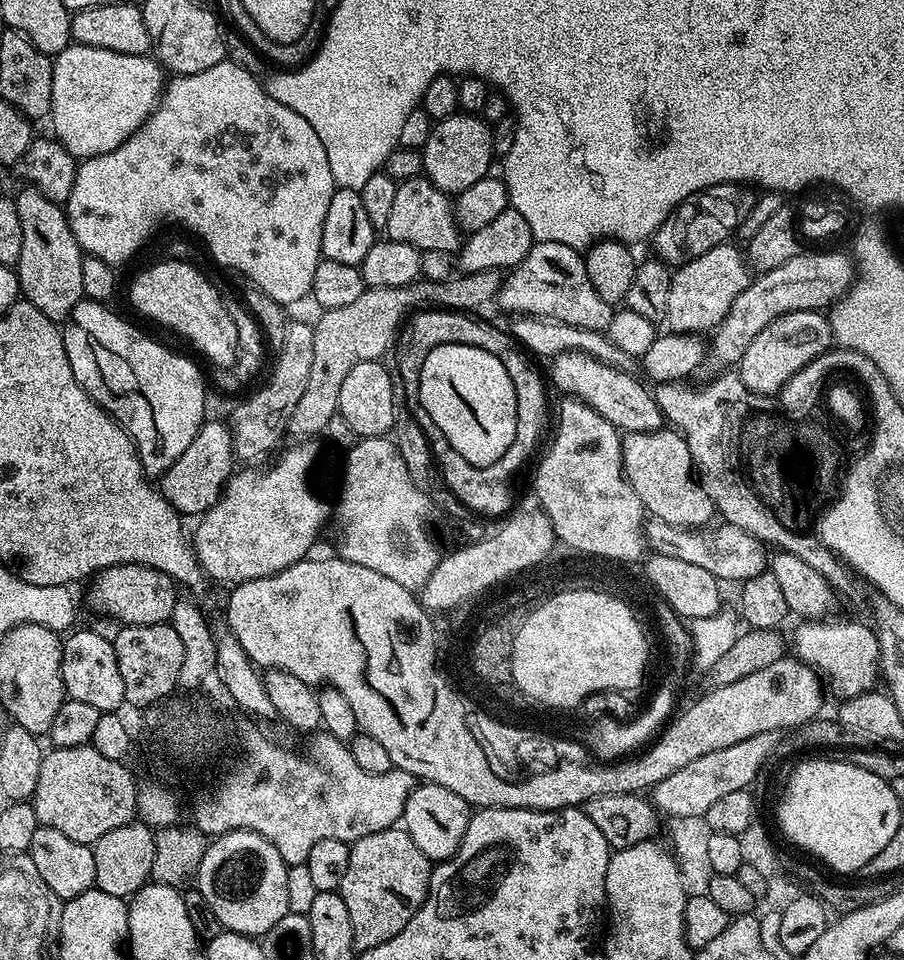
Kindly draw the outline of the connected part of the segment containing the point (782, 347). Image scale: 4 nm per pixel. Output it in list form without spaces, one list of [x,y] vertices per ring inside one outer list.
[[[823,311],[782,314],[774,318],[774,322],[770,322],[770,326],[766,326],[754,342],[750,342],[746,354],[742,354],[738,365],[740,381],[753,397],[775,397],[784,389],[784,383],[802,370],[802,366],[814,362],[814,358],[829,351],[833,344],[832,326]]]

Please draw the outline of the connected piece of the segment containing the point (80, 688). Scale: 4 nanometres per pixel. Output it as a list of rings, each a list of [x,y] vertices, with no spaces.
[[[84,626],[81,632],[73,631],[72,636],[63,641],[62,682],[64,691],[78,702],[87,702],[100,713],[115,713],[125,707],[122,690],[122,673],[118,671],[118,658],[114,658],[112,642],[92,632],[91,627]]]

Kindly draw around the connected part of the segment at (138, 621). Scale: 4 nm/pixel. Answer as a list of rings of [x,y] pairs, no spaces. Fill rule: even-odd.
[[[119,564],[104,568],[93,579],[92,602],[104,613],[123,625],[156,625],[167,623],[178,601],[178,586],[168,574],[141,564]]]

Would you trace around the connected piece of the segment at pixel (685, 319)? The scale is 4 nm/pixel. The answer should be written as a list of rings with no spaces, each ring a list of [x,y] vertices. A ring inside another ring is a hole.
[[[725,242],[706,248],[698,258],[679,265],[673,271],[666,310],[666,324],[671,331],[708,334],[723,322],[726,314],[730,314],[734,298],[738,298],[750,283],[745,253],[741,249],[739,252],[735,246],[735,243]]]

